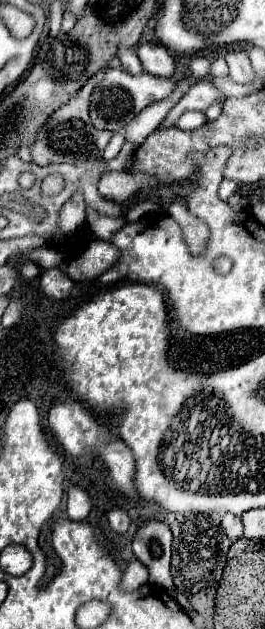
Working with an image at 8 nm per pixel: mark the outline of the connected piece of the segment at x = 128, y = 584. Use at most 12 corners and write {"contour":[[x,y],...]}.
{"contour":[[132,559],[123,570],[121,591],[148,582],[147,568]]}

